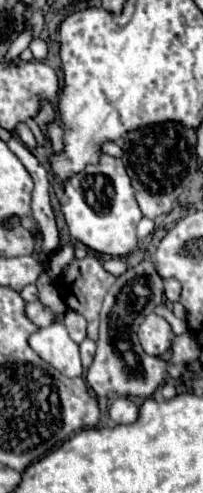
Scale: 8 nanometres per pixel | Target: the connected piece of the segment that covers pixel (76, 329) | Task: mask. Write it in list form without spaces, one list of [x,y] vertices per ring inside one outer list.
[[[68,311],[66,317],[64,317],[64,325],[66,325],[72,341],[82,343],[86,339],[86,319],[80,313]]]

